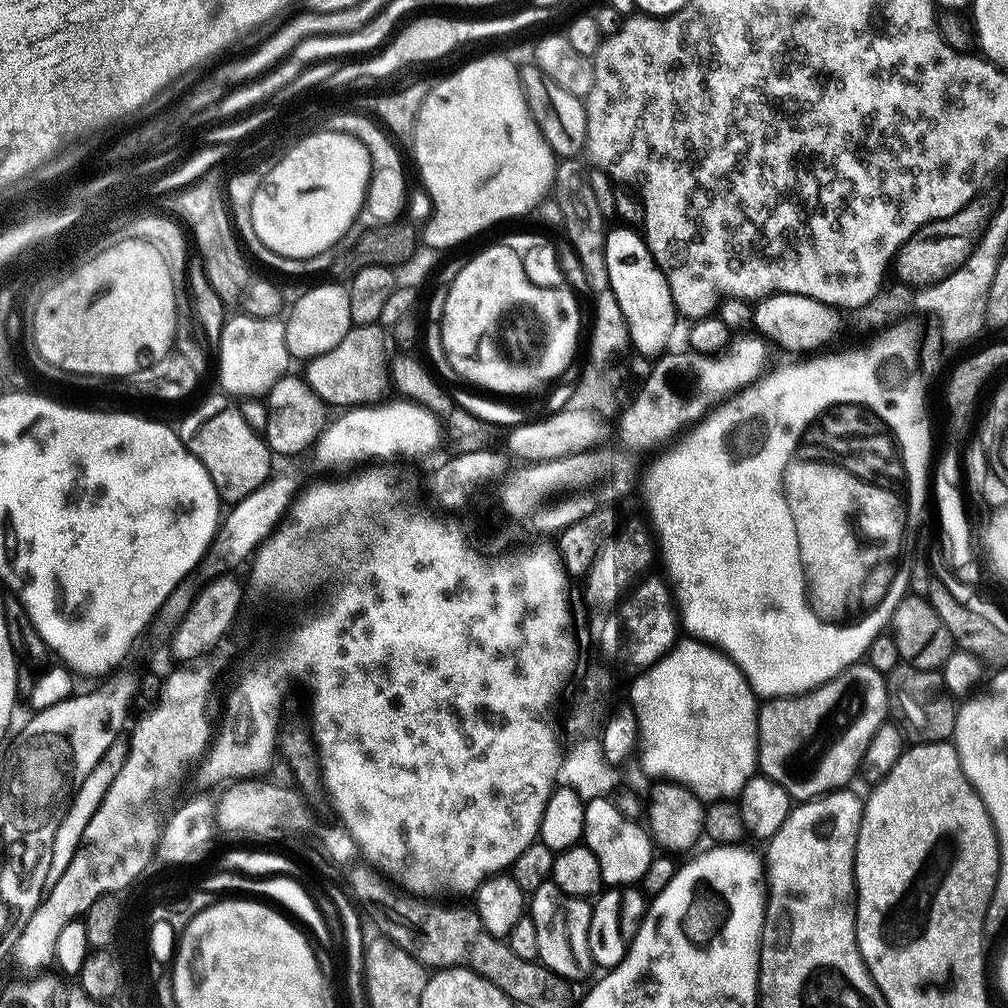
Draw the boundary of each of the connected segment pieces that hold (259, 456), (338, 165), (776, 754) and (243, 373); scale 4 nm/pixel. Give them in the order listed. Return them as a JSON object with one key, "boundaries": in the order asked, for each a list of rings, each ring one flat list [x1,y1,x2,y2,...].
{"boundaries":[[[219,395,202,401,178,424,178,431,186,450,190,450,190,454,194,454,202,466,206,466,206,474,210,474,210,482,214,482,221,501,233,505,254,494,254,490,270,479,274,453,268,449,268,441,261,433,250,430,239,407,227,395]],[[316,132,297,141,296,145,268,173,268,181,260,181,250,206,250,221,254,233,274,254,292,259,306,259,322,254,327,248,335,249,340,239,350,230,364,196,368,192,368,180,372,176,370,154,356,137,346,133]],[[857,662,835,678,799,696,768,698,759,705,756,758,763,775,792,795,793,801,815,800,857,779,862,754,874,730,890,716,885,673]],[[229,315,222,326,220,347,220,384,229,397,264,398,283,376,289,375,290,357,286,346,284,320]]]}

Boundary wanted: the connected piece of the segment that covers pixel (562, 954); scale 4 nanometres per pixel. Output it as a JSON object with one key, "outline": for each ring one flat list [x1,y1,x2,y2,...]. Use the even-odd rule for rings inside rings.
{"outline":[[551,879,538,890,530,894,530,915,534,922,534,931,538,933,539,963,545,964,550,971,562,978,573,982,584,980,588,971,593,971,592,955,590,954,590,918,592,917,592,904,583,896,566,894]]}

